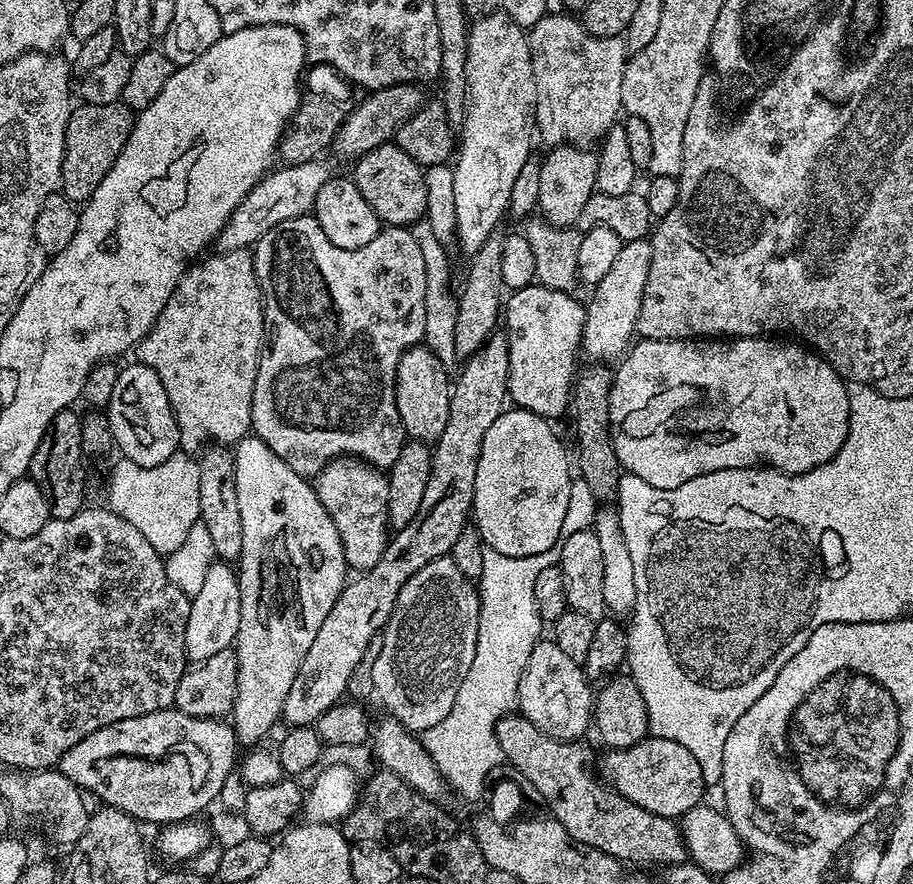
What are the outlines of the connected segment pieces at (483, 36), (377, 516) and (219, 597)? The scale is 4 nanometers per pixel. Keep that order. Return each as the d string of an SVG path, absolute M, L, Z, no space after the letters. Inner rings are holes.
M489 12L488 15L479 17L469 27L468 29L468 53L466 54L466 90L464 91L465 94L465 102L464 102L464 122L462 127L459 129L458 132L458 155L455 157L454 160L454 167L453 167L453 176L454 176L454 207L455 207L455 217L457 218L457 226L456 226L456 237L455 239L458 241L458 244L461 244L462 247L465 248L468 254L473 252L477 252L479 248L482 246L482 242L486 242L486 238L490 238L490 234L492 232L497 231L501 227L500 219L503 216L506 216L506 213L509 211L509 204L511 202L511 190L514 187L514 182L518 179L518 172L522 170L522 166L525 165L528 156L532 155L534 152L534 147L532 147L532 136L534 140L534 133L537 131L536 127L536 79L534 78L534 70L532 69L532 51L530 50L530 46L528 45L528 38L525 32L525 29L521 28L520 25L514 23L511 18L505 12Z
M351 456L332 460L314 478L314 487L326 514L342 538L344 562L349 569L367 570L382 558L390 539L388 522L388 477L381 469Z
M213 562L206 574L206 582L202 582L202 590L198 590L198 594L191 597L191 602L190 618L186 622L185 657L189 661L199 662L218 654L218 650L233 647L238 634L238 622L240 621L240 581L237 569L228 562Z

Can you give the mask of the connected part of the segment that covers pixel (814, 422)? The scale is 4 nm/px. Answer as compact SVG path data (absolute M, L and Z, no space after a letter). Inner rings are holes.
M693 338L690 340L645 340L637 339L629 347L626 355L619 361L612 378L612 389L609 394L609 422L613 450L620 460L620 467L625 473L642 478L650 486L658 490L674 490L674 486L682 486L682 482L690 482L690 478L698 478L702 474L710 474L718 470L731 468L755 468L767 466L779 472L802 474L830 462L842 450L842 442L846 442L848 419L850 418L850 398L848 384L823 356L796 344L783 344L780 338Z

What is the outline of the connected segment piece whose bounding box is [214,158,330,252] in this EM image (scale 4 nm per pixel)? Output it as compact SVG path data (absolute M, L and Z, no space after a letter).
M317 158L301 164L280 166L258 181L250 194L246 194L246 198L242 198L242 202L230 214L224 229L214 241L215 247L221 252L233 252L239 248L251 249L274 226L290 218L309 215L316 207L318 190L322 190L322 186L326 186L330 179L330 172L324 162Z

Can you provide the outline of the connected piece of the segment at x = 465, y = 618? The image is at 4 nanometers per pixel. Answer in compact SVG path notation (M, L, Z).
M451 555L438 558L418 574L414 574L402 586L396 599L394 610L390 614L388 624L382 633L382 639L375 649L372 660L372 684L376 687L376 696L384 703L384 712L400 720L412 732L423 734L427 728L438 726L446 714L450 714L450 706L454 706L454 698L458 694L458 686L462 686L462 678L466 678L466 670L470 670L470 662L474 662L474 650L478 642L478 618L480 617L480 593L473 581L464 577L464 571L452 561Z

